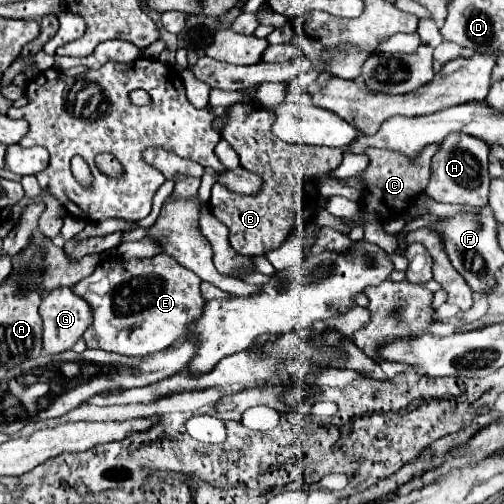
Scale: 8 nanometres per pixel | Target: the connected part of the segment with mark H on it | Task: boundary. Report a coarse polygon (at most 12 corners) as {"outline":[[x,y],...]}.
{"outline":[[450,133],[424,189],[442,203],[488,205],[488,145]]}

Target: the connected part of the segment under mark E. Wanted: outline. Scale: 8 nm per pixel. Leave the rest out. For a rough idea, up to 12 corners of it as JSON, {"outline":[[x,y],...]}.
{"outline":[[166,253],[100,261],[74,285],[90,349],[150,355],[202,317]]}

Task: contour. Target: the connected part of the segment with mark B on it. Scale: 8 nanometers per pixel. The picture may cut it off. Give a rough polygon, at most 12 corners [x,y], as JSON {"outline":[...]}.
{"outline":[[234,105],[222,137],[262,177],[256,195],[211,189],[240,255],[280,247],[306,179],[338,147],[288,145],[272,111]]}

